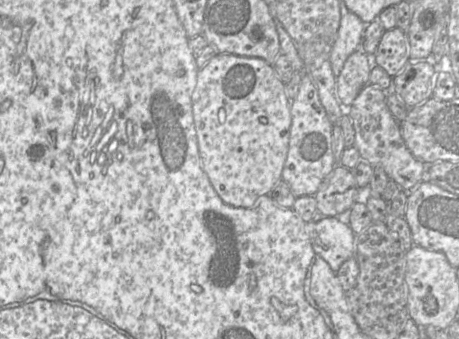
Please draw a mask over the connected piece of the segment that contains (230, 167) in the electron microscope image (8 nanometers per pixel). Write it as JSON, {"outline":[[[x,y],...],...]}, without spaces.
{"outline":[[[217,54],[198,70],[196,86],[192,93],[192,112],[200,162],[210,184],[221,200],[230,206],[245,208],[255,205],[261,197],[268,197],[272,188],[282,179],[281,173],[288,152],[291,127],[290,100],[285,94],[285,84],[278,78],[273,66],[261,58]]]}

